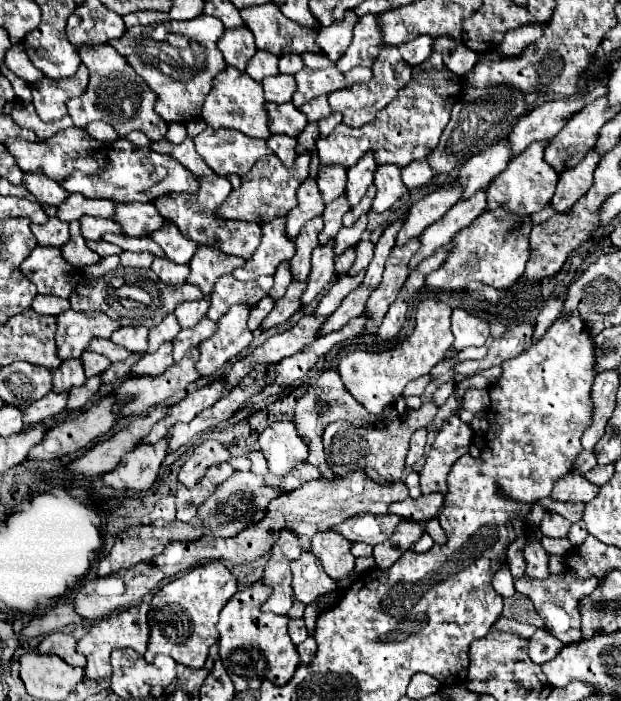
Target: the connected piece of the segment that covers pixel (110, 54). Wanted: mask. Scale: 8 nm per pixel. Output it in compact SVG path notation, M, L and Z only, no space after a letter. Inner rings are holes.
M102 45L96 49L82 49L78 53L90 71L90 85L82 97L70 99L68 103L68 113L76 127L88 127L92 121L104 121L112 125L120 137L134 129L142 131L150 141L160 141L166 137L168 123L154 111L158 97L130 67L130 63L126 63L126 59L114 51L114 47Z

